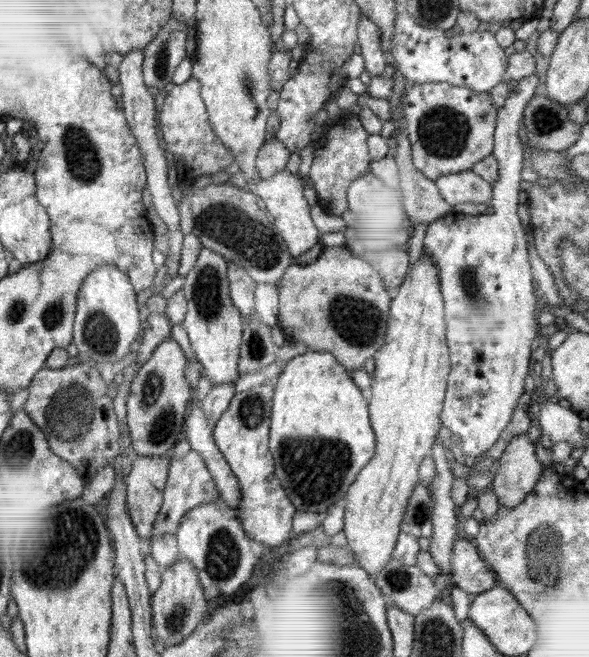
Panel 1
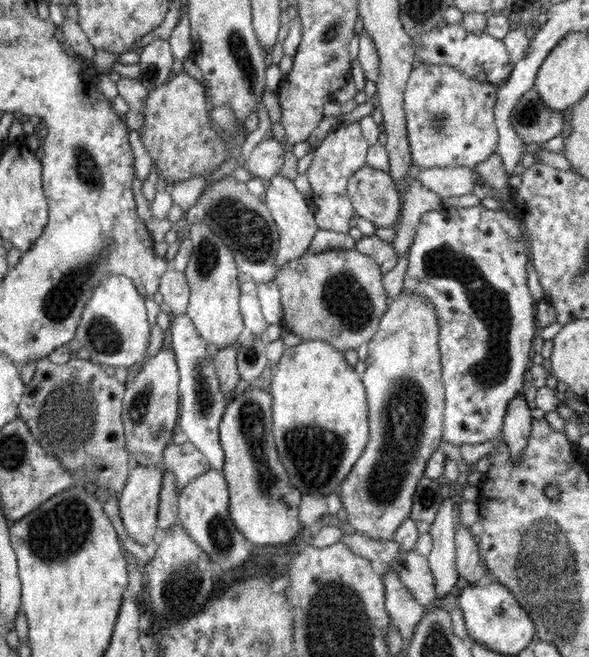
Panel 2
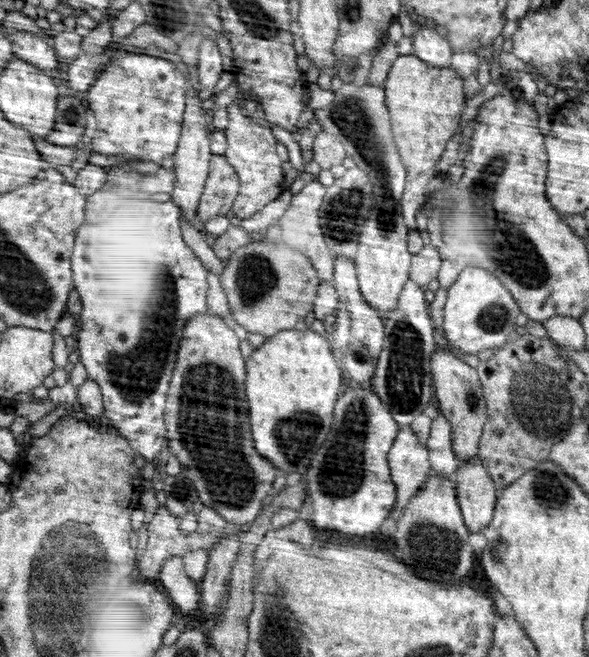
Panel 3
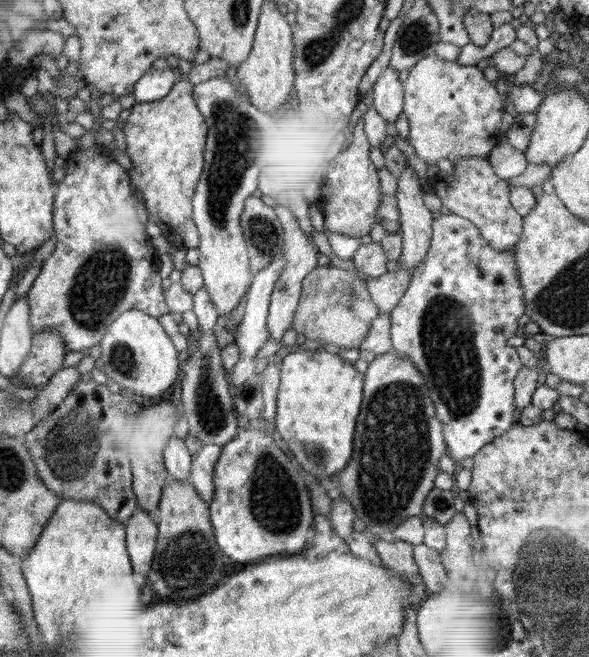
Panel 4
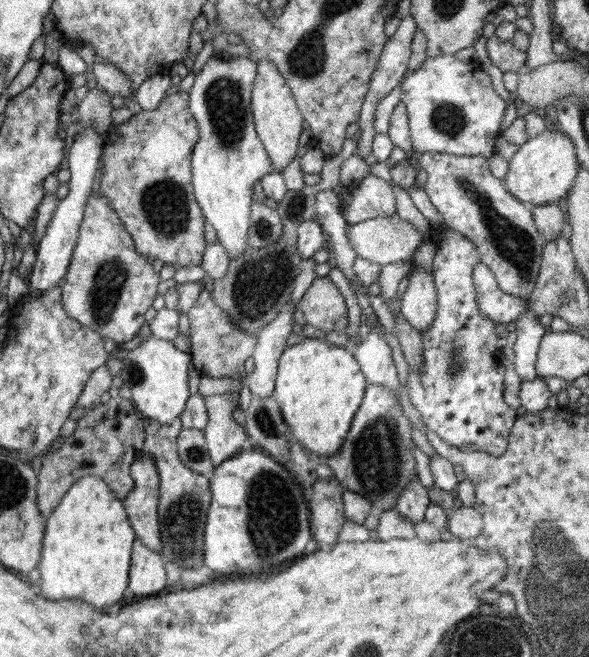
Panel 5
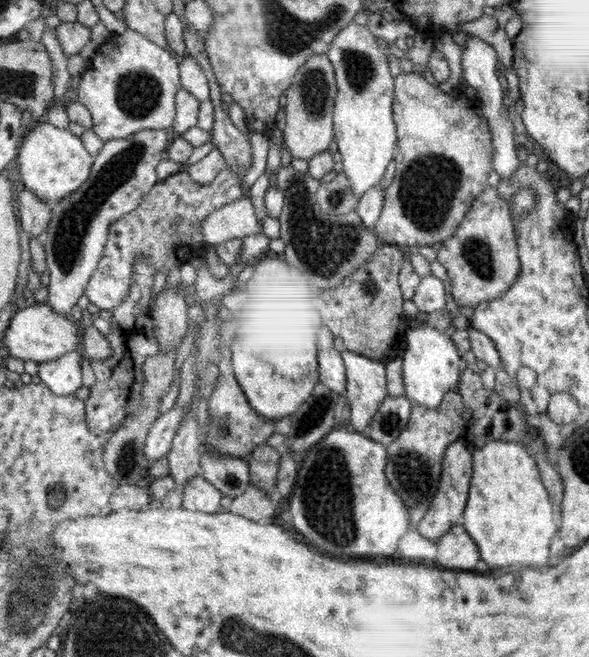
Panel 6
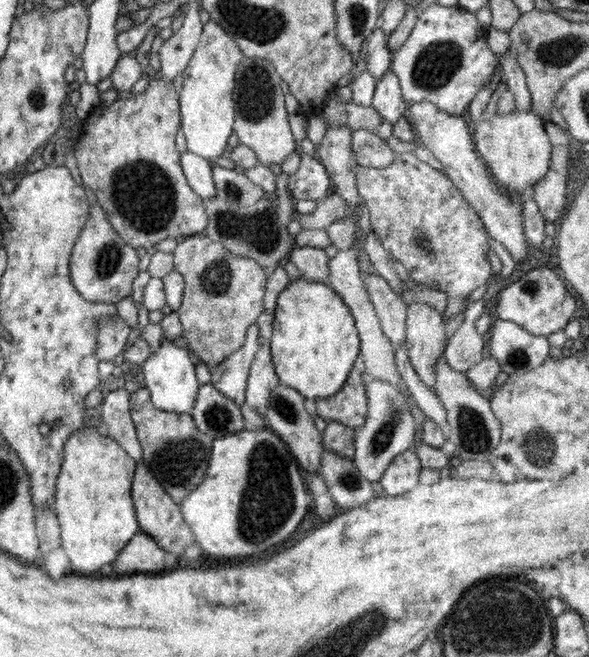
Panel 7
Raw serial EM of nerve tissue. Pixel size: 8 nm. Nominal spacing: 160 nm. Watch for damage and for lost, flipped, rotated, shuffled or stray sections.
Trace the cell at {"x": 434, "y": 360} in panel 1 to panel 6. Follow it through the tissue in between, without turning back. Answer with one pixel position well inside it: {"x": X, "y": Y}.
{"x": 234, "y": 429}

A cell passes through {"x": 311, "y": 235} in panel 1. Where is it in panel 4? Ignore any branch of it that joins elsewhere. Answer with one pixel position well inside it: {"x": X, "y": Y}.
{"x": 301, "y": 256}

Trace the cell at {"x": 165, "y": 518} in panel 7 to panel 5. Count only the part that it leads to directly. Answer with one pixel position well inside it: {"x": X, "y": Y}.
{"x": 141, "y": 504}

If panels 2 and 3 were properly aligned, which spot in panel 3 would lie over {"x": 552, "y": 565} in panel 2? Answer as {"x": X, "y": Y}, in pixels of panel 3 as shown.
{"x": 67, "y": 568}

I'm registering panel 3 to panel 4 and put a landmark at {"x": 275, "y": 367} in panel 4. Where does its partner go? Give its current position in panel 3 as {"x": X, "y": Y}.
{"x": 332, "y": 343}

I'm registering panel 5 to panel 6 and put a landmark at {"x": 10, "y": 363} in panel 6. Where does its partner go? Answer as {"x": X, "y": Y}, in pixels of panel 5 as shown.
{"x": 584, "y": 383}

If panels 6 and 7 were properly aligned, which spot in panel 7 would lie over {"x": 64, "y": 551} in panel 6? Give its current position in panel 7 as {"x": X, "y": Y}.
{"x": 539, "y": 521}

